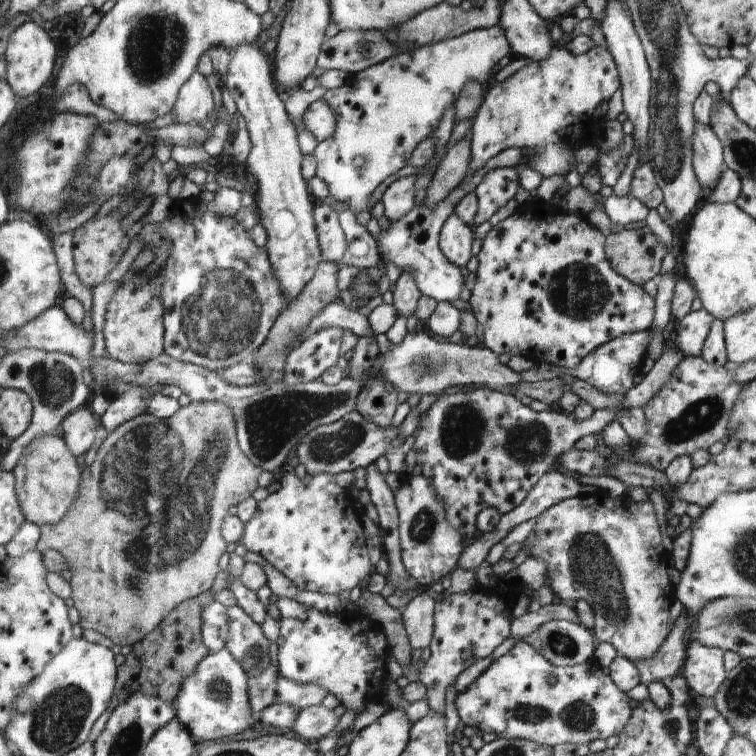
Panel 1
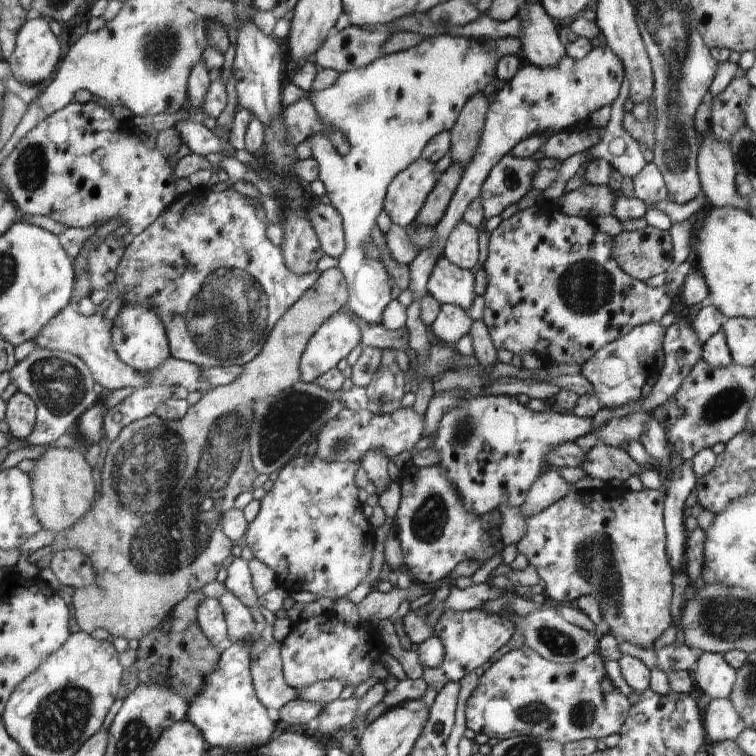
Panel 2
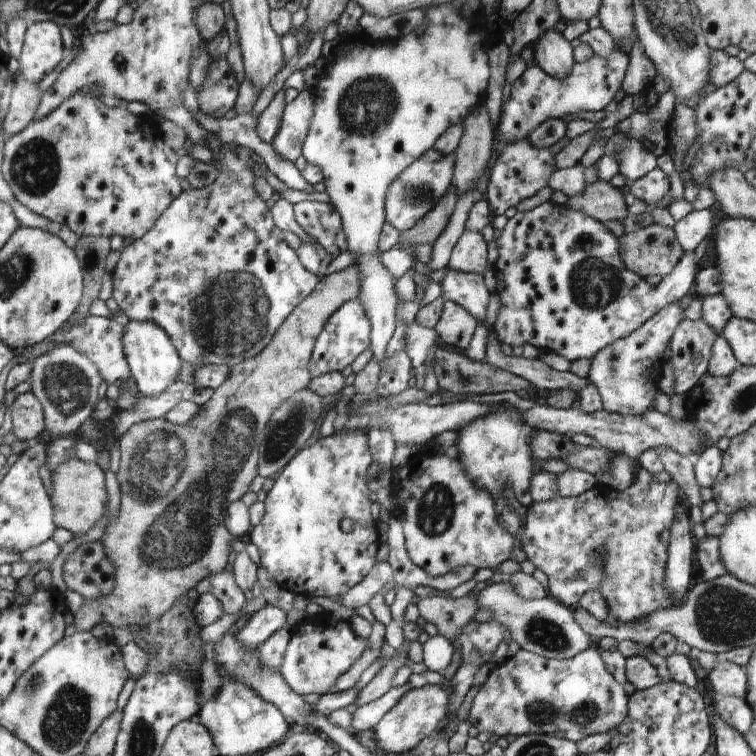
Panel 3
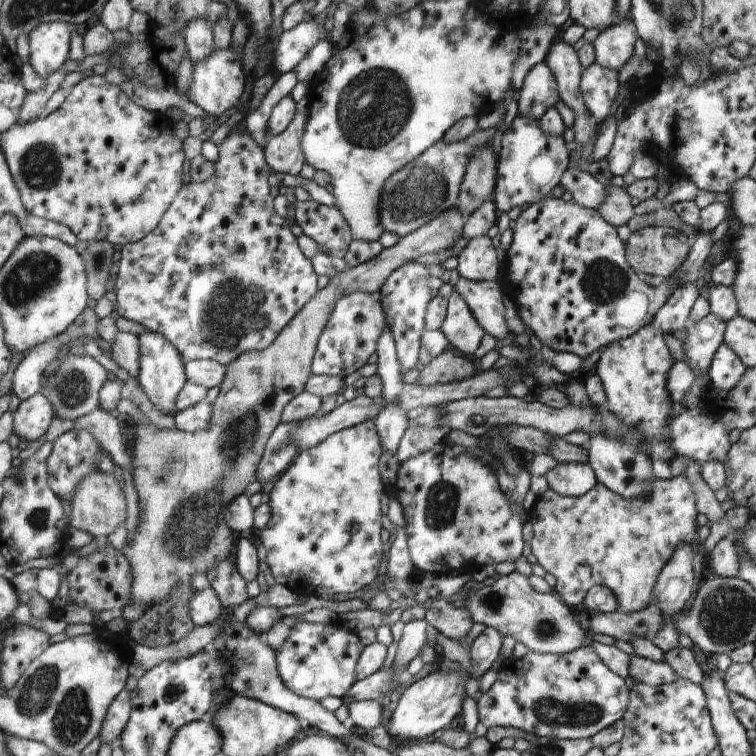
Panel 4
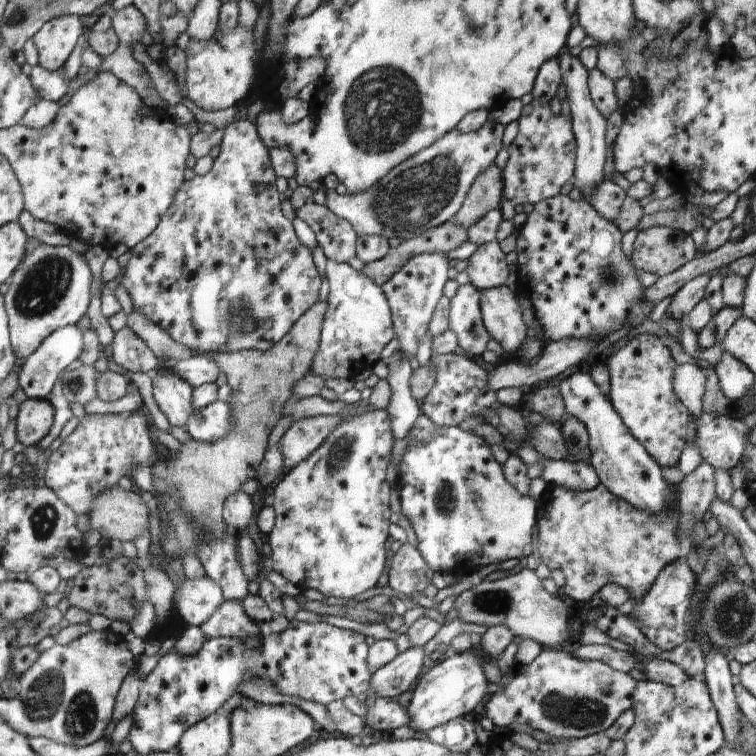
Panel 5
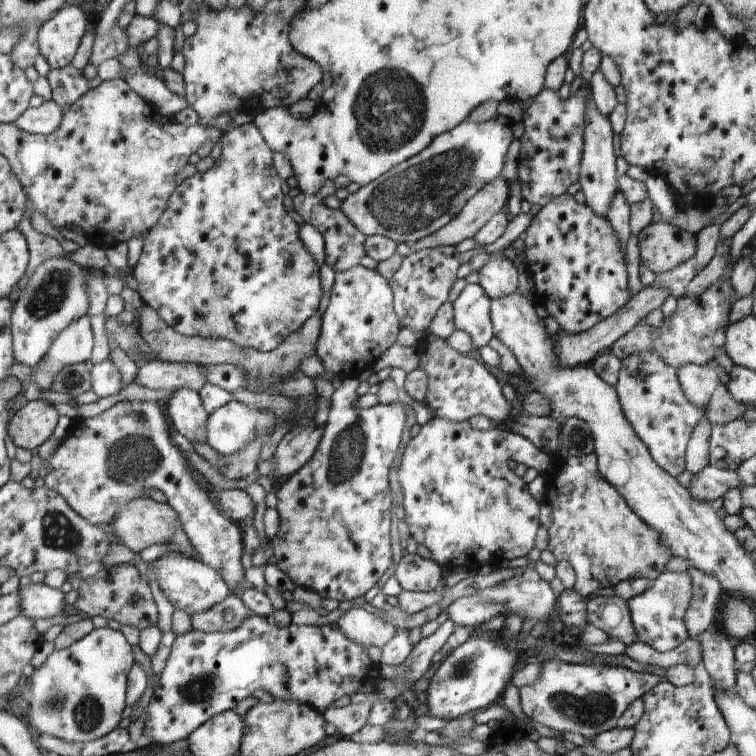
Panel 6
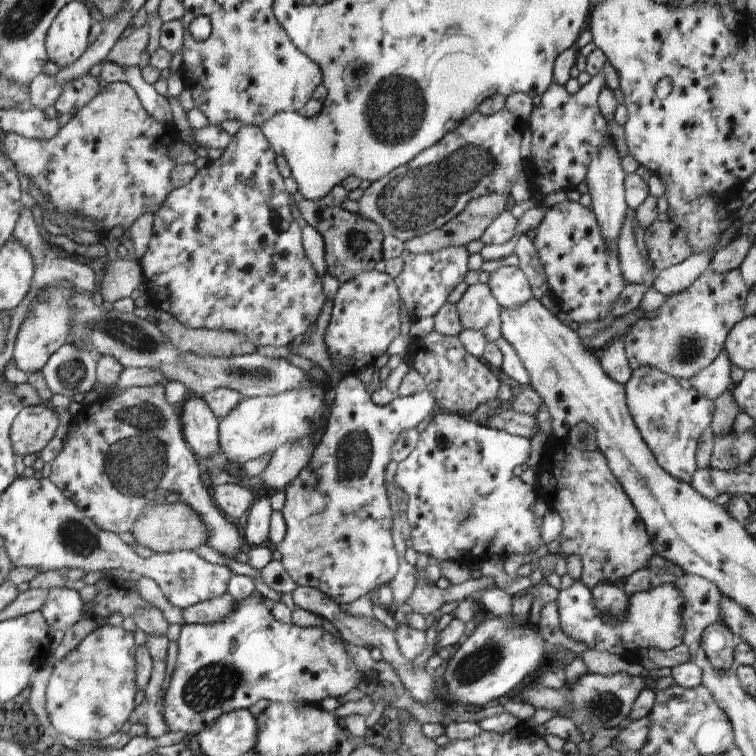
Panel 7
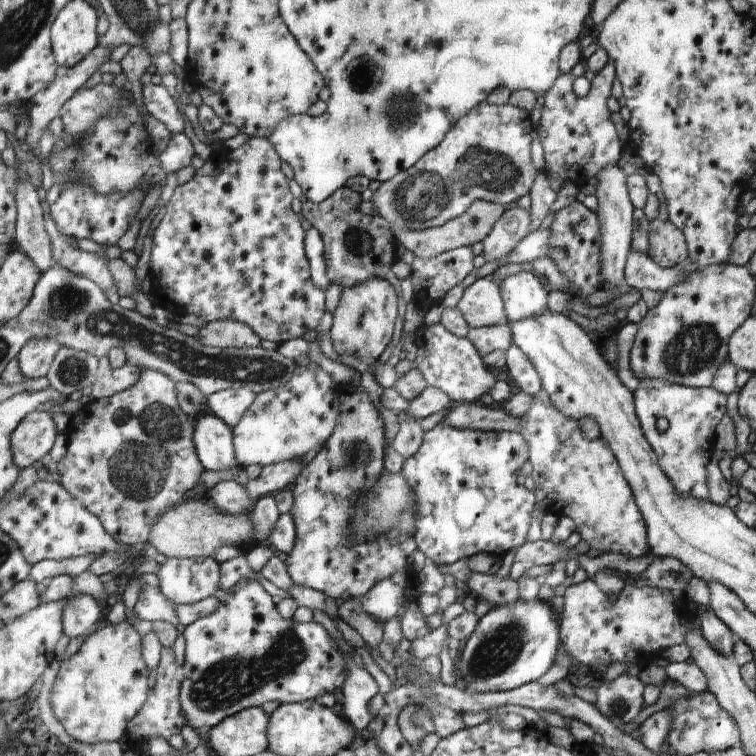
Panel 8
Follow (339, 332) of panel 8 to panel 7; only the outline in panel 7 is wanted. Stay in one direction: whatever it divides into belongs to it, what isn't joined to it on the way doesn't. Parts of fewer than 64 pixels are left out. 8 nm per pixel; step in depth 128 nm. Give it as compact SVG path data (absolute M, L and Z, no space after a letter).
M365 270L350 281L341 283L332 300L331 317L325 332L330 353L348 358L353 372L372 364L388 350L388 344L400 334L399 288L389 274Z

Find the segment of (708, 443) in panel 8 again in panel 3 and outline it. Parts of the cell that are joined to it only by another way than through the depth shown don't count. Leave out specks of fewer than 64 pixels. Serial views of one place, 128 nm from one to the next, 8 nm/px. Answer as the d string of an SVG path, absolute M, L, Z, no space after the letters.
M672 302L654 314L642 326L625 338L606 346L592 358L590 372L587 379L601 392L604 409L610 413L621 413L624 416L639 416L654 410L652 404L656 394L656 374L660 368L660 360L668 348L670 338L677 332L678 326L684 318L684 309L679 302Z

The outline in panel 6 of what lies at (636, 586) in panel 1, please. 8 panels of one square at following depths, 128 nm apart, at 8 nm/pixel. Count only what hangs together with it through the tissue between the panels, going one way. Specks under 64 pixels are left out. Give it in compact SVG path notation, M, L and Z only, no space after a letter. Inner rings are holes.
M597 454L575 457L562 455L552 468L552 472L542 475L548 492L546 504L551 508L551 524L548 528L549 542L546 549L552 552L555 560L567 561L574 569L576 580L573 589L586 597L609 591L618 582L631 578L656 580L666 569L666 563L673 556L671 547L662 544L661 534L644 522L629 506L625 498L601 476ZM709 464L693 476L690 484L688 489L694 498L710 504L716 498L723 498L730 489L742 488L735 470L718 469Z

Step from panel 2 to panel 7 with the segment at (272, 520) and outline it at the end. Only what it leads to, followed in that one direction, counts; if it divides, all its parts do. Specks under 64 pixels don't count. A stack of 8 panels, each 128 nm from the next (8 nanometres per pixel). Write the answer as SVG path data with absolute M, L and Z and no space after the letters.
M352 372L336 378L334 402L330 410L329 425L326 426L320 443L315 446L310 462L284 488L286 501L281 513L287 524L288 534L278 550L280 560L292 580L301 587L321 590L339 605L350 604L364 597L374 588L388 585L398 570L398 554L392 544L392 510L386 494L384 472L390 464L390 450L394 438L402 430L416 427L430 413L438 411L436 399L428 390L392 399L386 406L370 402L362 380Z

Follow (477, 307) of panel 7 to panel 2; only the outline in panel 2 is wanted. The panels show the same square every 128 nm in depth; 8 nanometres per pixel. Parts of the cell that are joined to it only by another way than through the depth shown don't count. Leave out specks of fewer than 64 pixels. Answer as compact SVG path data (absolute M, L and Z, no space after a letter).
M443 303L440 312L432 324L432 331L442 342L457 344L458 341L470 332L472 318L458 306Z

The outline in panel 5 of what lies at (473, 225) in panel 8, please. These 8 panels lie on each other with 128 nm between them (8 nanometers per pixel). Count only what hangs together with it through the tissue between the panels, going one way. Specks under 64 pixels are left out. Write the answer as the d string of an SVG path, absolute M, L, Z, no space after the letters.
M492 163L472 181L461 207L451 221L467 230L477 223L483 214L496 207L500 208L501 202L503 174L500 168Z

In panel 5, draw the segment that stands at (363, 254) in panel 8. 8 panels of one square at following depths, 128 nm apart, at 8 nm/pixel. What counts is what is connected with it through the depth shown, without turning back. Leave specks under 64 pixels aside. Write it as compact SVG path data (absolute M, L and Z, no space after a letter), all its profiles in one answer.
M300 186L293 190L289 197L294 212L299 219L311 226L315 232L317 244L322 248L327 259L335 260L339 263L358 262L358 242L362 242L362 235L346 219L338 218L326 205L319 205L312 199L316 192L307 186Z

